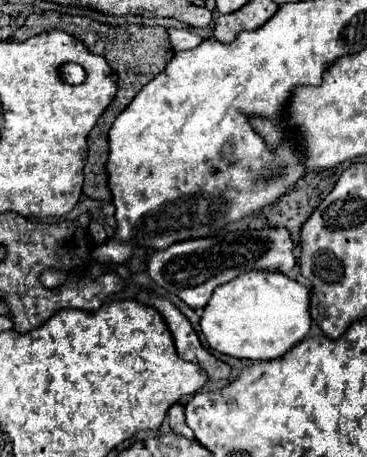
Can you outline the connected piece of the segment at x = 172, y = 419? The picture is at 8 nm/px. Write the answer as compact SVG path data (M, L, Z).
M173 404L169 408L169 424L173 428L175 434L181 434L181 436L189 436L193 438L193 432L187 428L185 424L185 414L183 414L183 406L181 404Z

